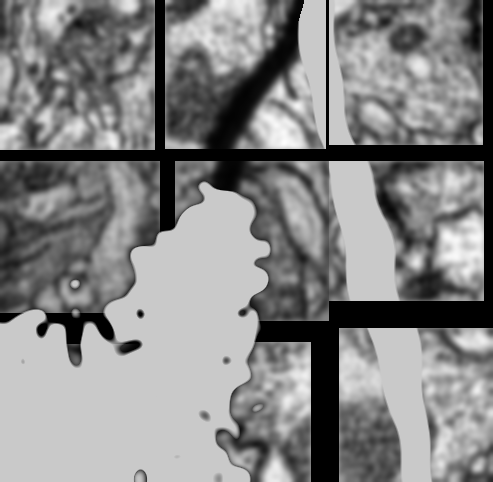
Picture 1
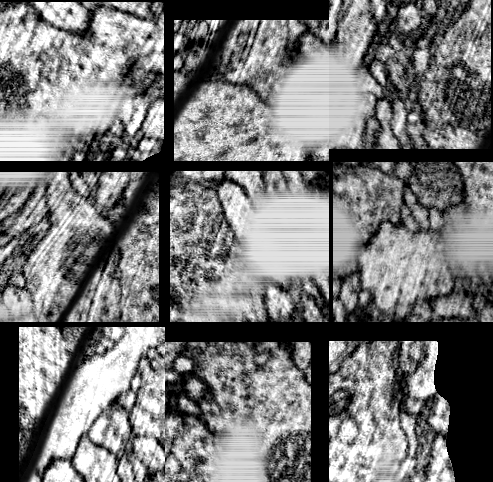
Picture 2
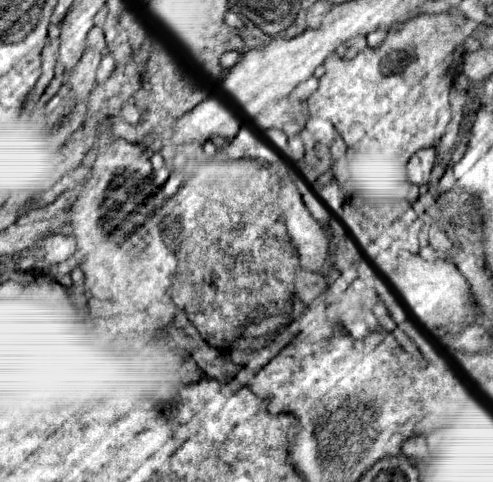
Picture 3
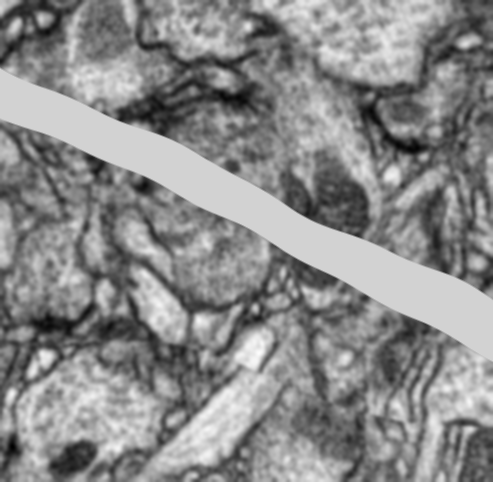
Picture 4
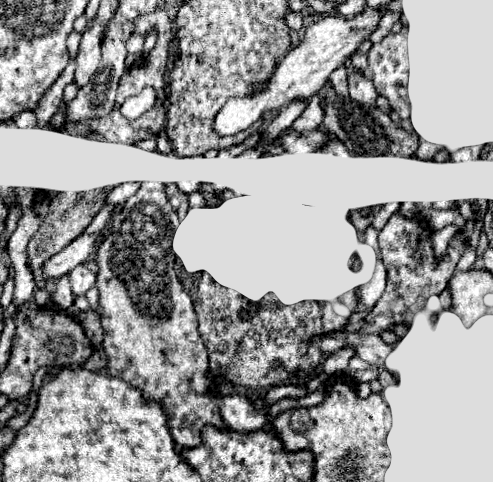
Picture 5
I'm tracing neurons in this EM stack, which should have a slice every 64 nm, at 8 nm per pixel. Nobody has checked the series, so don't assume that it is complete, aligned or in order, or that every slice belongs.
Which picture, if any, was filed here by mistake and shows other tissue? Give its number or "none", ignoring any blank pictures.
none

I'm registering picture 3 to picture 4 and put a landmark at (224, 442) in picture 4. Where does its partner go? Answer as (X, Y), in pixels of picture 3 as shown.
(255, 66)

